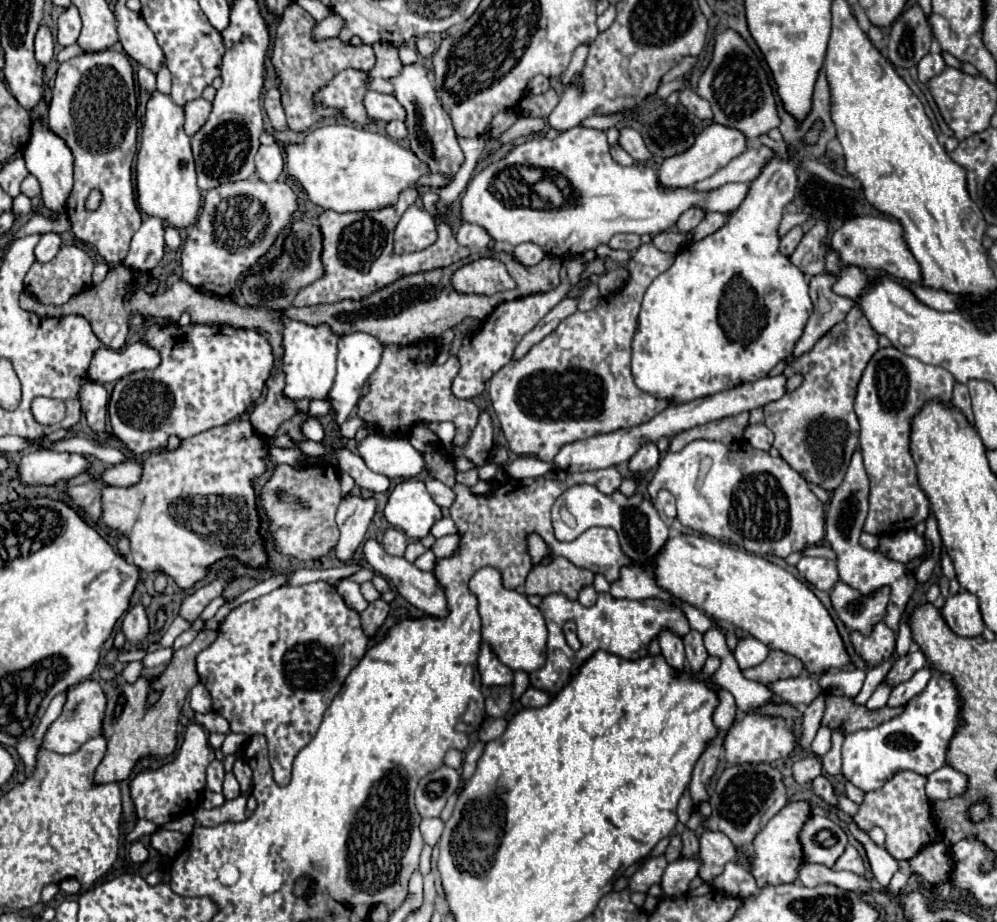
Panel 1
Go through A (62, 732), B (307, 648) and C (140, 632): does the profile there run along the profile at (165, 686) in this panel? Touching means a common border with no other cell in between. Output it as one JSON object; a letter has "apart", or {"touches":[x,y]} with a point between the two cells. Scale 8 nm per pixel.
{"A":{"touches":[104,715]},"B":{"touches":[201,651]},"C":"apart"}

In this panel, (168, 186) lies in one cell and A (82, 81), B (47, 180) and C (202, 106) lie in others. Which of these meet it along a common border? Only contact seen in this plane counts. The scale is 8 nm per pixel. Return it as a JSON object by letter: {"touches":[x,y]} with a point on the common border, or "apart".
{"A":{"touches":[136,201]},"B":"apart","C":{"touches":[183,124]}}

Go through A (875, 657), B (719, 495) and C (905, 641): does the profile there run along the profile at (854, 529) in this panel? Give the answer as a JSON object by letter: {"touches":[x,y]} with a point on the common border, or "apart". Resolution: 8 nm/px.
{"A":{"touches":[889,627]},"B":{"touches":[824,522]},"C":{"touches":[899,623]}}

